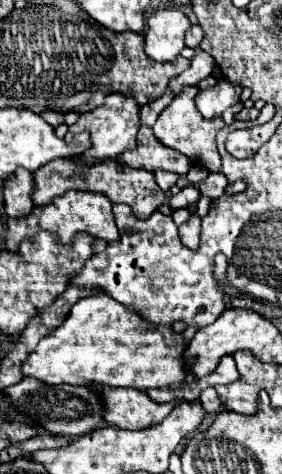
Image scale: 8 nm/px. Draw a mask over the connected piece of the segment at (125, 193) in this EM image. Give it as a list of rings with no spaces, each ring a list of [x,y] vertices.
[[[58,159],[58,161],[50,161],[46,165],[42,165],[36,173],[34,173],[34,203],[38,207],[52,203],[54,197],[64,195],[70,189],[80,189],[80,191],[96,191],[106,195],[112,203],[126,203],[132,207],[134,215],[138,219],[148,219],[160,205],[164,205],[166,195],[164,191],[156,185],[154,175],[146,169],[132,169],[128,165],[118,163],[116,159],[110,161],[102,161],[94,167],[86,167],[86,165],[78,165],[74,161],[68,159]]]

